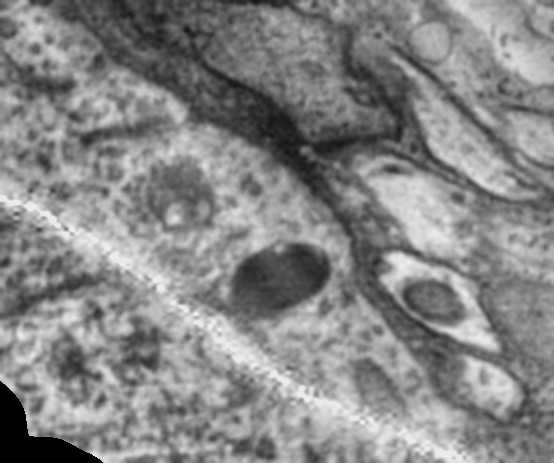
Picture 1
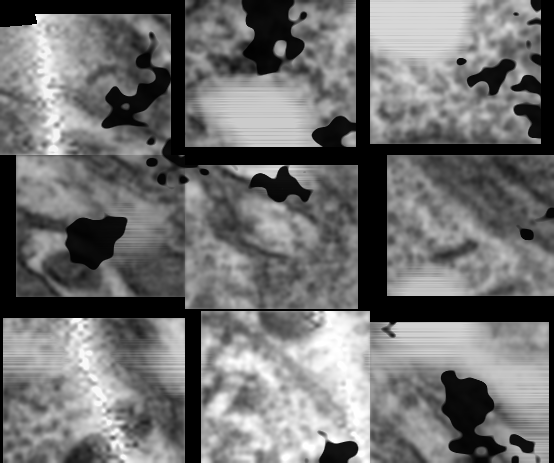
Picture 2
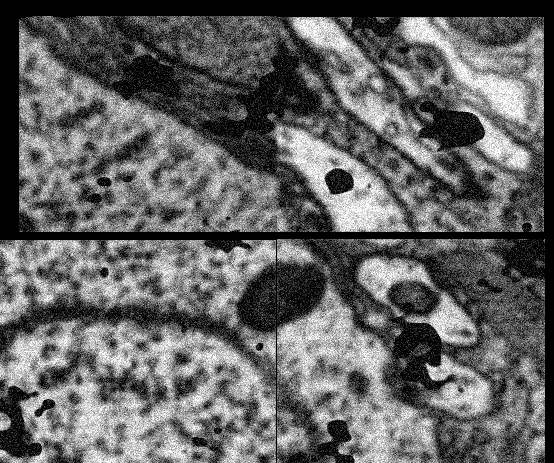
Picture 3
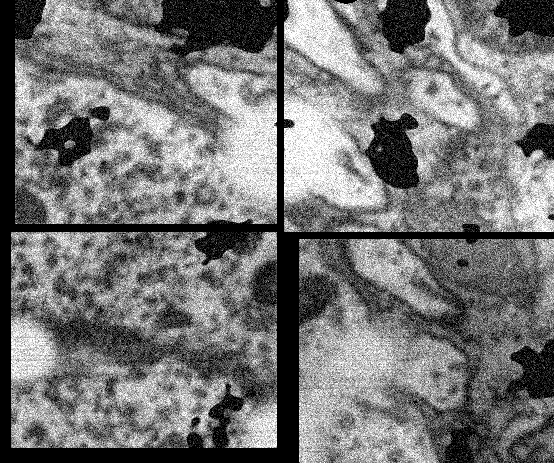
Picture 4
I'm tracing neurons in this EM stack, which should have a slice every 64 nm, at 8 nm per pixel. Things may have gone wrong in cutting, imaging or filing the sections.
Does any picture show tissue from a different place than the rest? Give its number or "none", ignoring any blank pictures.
none

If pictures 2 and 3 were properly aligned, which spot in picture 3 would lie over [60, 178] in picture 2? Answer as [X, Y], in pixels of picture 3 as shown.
[406, 220]

